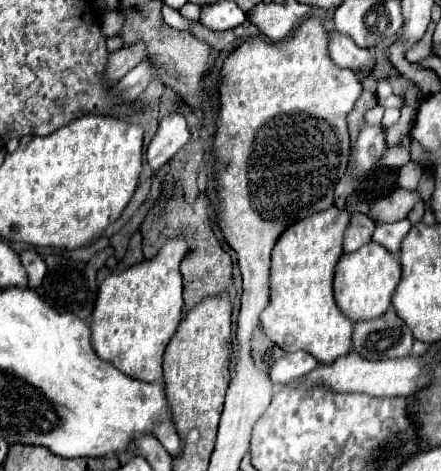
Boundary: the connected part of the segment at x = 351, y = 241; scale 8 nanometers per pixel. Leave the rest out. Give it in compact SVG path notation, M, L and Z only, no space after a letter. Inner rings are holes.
M363 213L351 215L349 227L343 237L343 251L347 253L347 251L355 251L355 249L363 247L367 241L371 241L373 231L375 231L375 223L367 215L363 215Z

